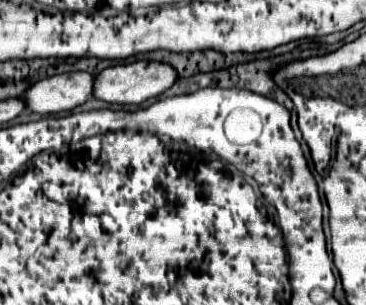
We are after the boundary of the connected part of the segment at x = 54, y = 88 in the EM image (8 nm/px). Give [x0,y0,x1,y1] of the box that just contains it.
[28,71,94,115]

